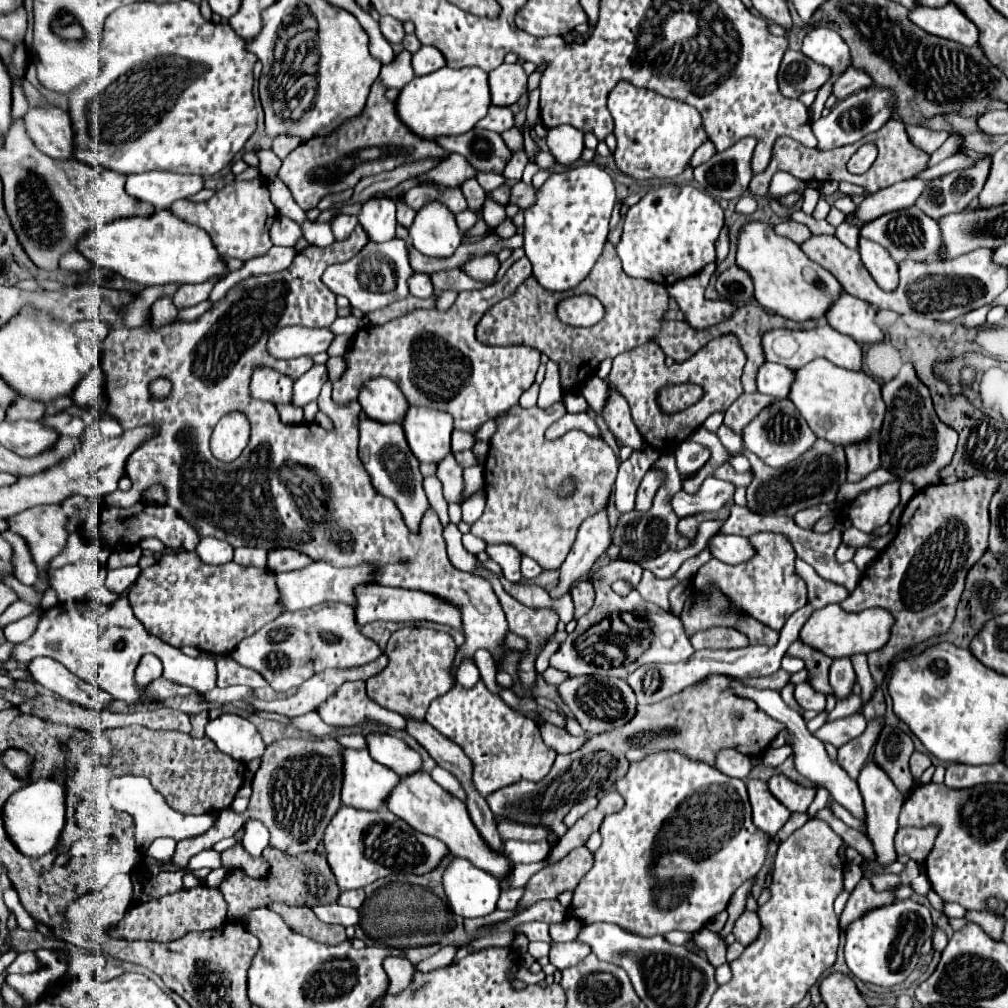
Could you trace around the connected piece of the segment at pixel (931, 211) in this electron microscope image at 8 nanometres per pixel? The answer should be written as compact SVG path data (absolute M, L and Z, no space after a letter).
M977 161L977 167L967 171L955 171L933 179L933 183L917 199L917 207L933 219L941 219L949 213L963 211L983 189L989 175L991 161Z

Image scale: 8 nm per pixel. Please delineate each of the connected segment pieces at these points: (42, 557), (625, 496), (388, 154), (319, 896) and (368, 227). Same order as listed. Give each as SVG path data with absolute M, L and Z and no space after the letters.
M71 495L69 499L57 503L57 505L37 505L37 507L31 507L31 509L25 509L23 513L15 515L9 519L9 525L11 525L11 531L17 531L21 537L25 537L29 549L31 549L31 555L33 555L33 561L37 563L37 567L45 567L55 555L59 555L65 547L65 539L67 539L67 521L69 517L77 515L83 507L89 505L89 499L87 497L79 497L79 495Z
M647 447L643 451L633 451L633 455L619 465L613 497L615 497L615 505L621 513L627 513L633 509L637 487L645 475L645 471L649 471L649 467L657 459L659 459L659 453L653 451L651 447Z
M377 79L371 87L371 95L367 99L363 115L347 121L339 131L329 137L317 137L309 143L299 145L291 155L283 161L277 177L289 187L295 203L305 211L305 207L315 209L317 203L327 193L341 193L345 189L353 189L359 179L377 175L383 171L393 171L401 163L413 163L413 159L443 159L449 153L429 139L417 139L397 119L395 101L385 97L385 85Z
M267 847L263 851L263 857L269 861L271 871L265 879L251 879L241 871L231 871L225 875L221 883L221 893L227 901L227 919L241 921L249 911L257 907L265 907L267 903L279 901L291 907L315 907L315 905L329 905L335 903L341 889L335 883L335 875L331 867L327 865L323 853L319 851L307 851L299 855L285 855L273 847Z
M369 199L361 213L359 223L369 235L369 241L383 243L395 239L397 219L395 219L395 203L391 199Z

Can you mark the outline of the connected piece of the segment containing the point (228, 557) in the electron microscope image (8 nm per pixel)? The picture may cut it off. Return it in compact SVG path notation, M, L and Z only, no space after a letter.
M209 537L203 539L203 543L197 547L197 553L204 563L221 565L233 560L234 548L221 539Z

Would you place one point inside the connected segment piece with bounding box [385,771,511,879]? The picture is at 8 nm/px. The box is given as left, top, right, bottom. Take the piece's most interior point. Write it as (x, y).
(418, 800)

